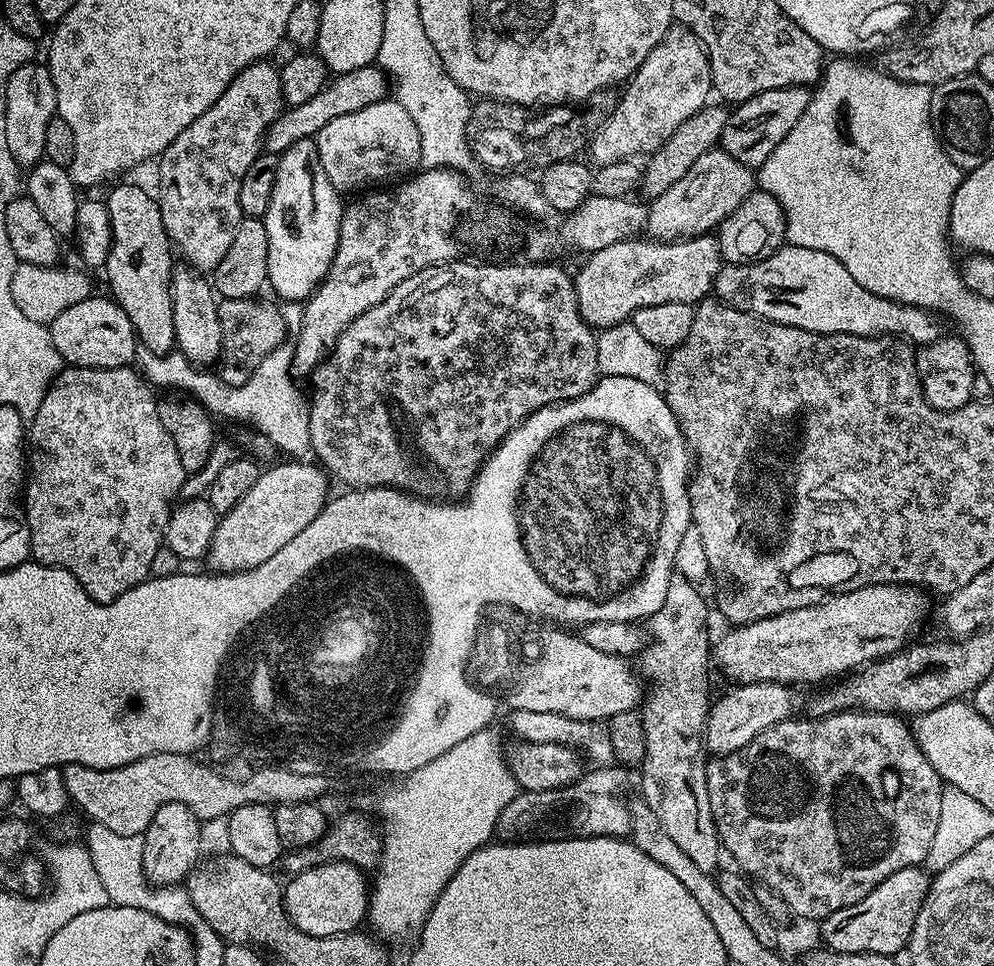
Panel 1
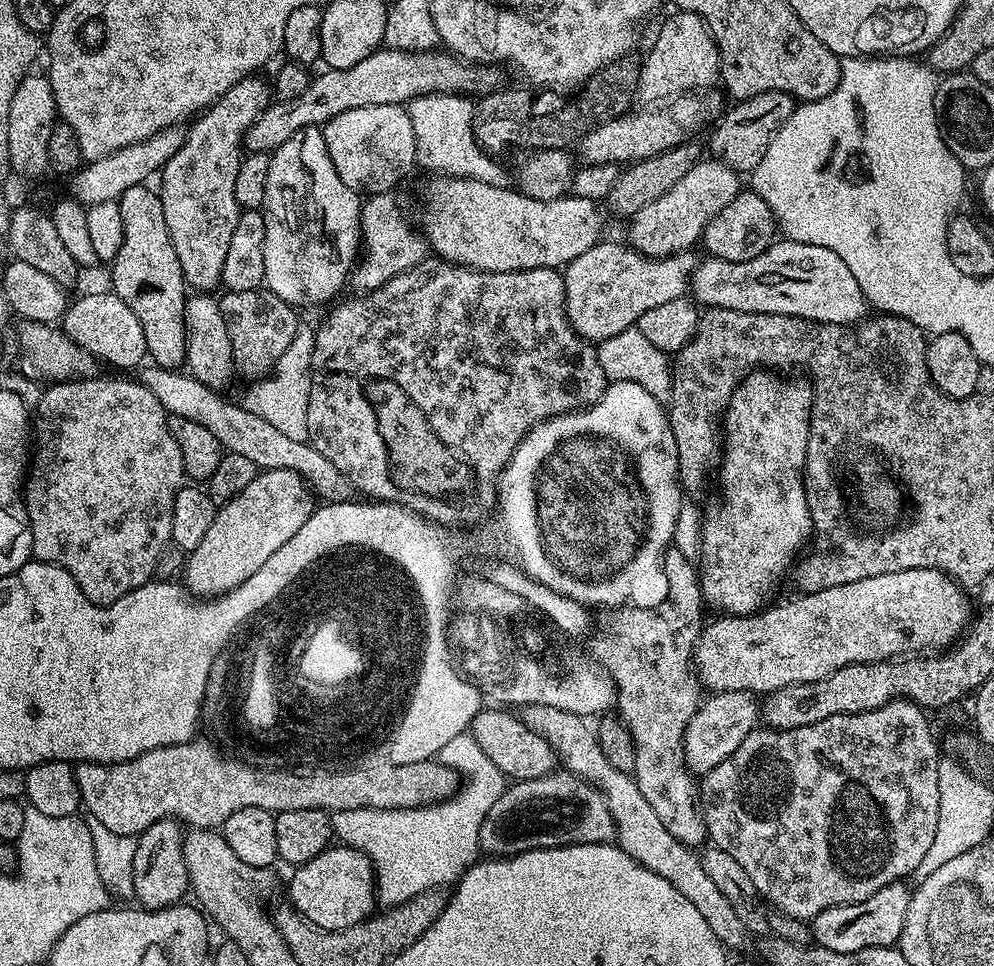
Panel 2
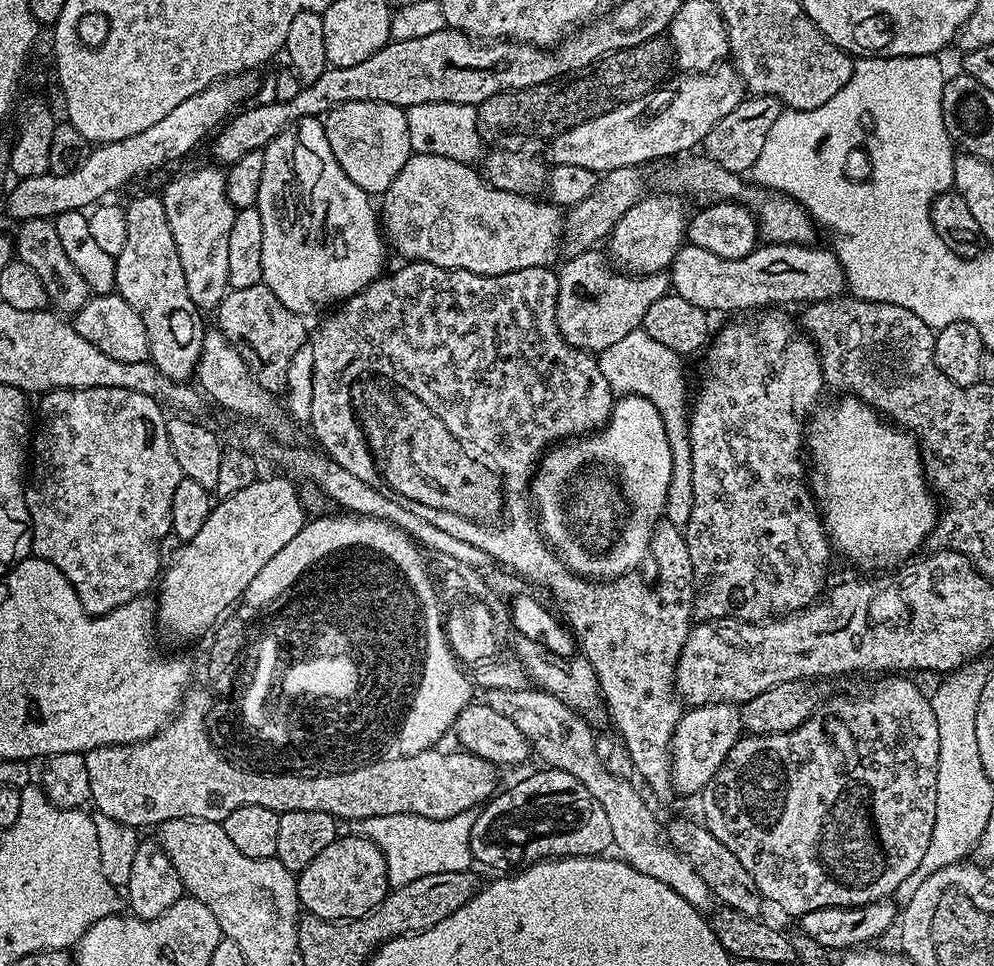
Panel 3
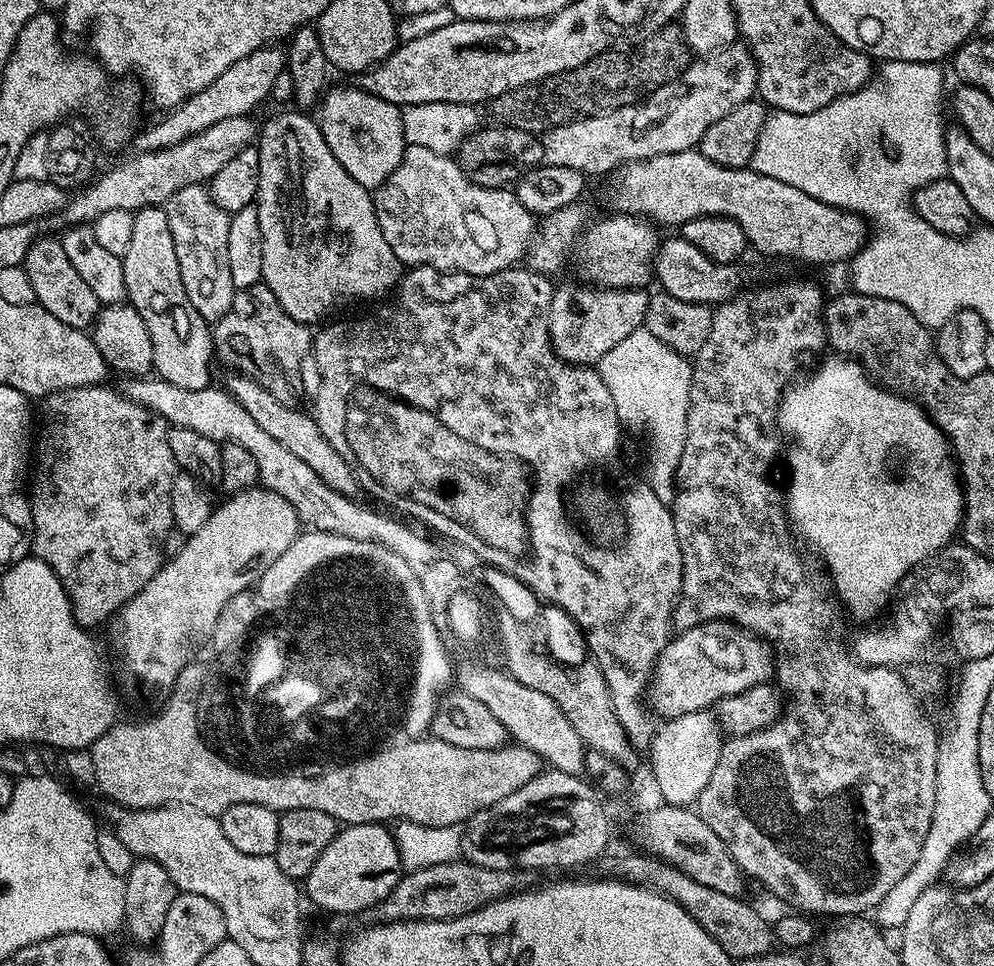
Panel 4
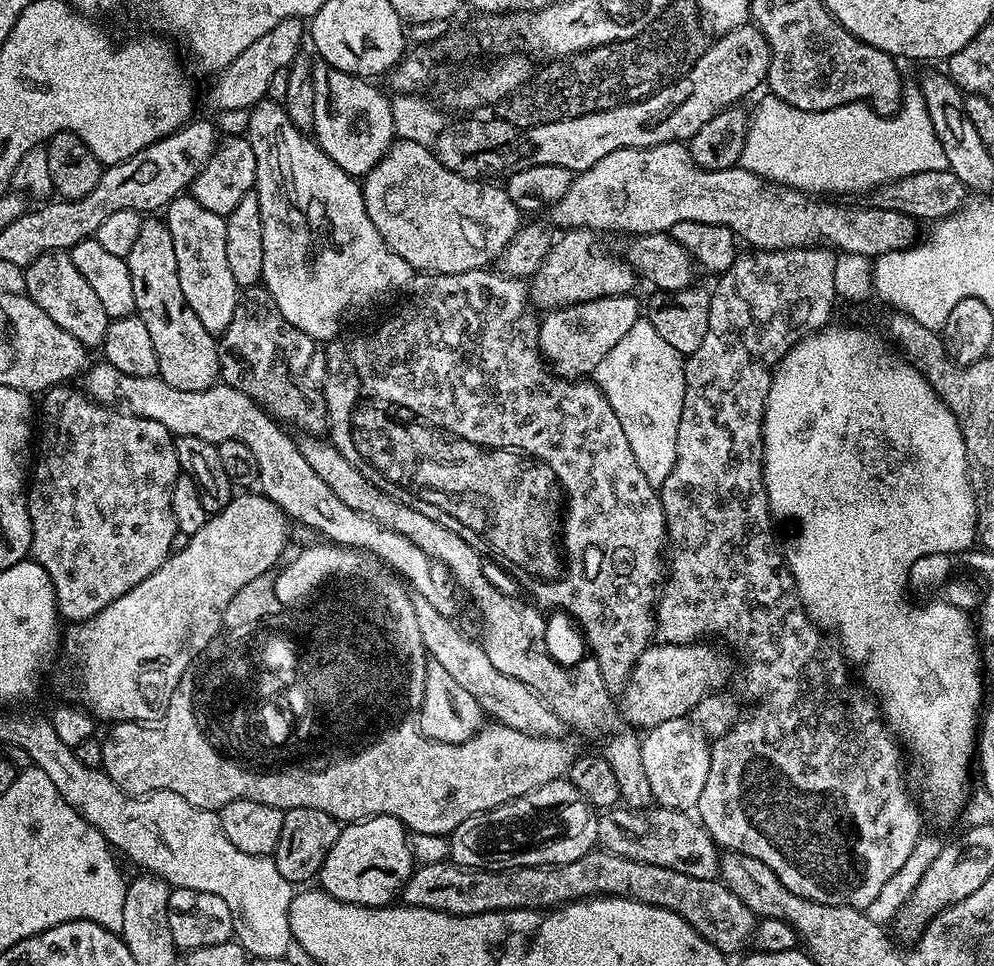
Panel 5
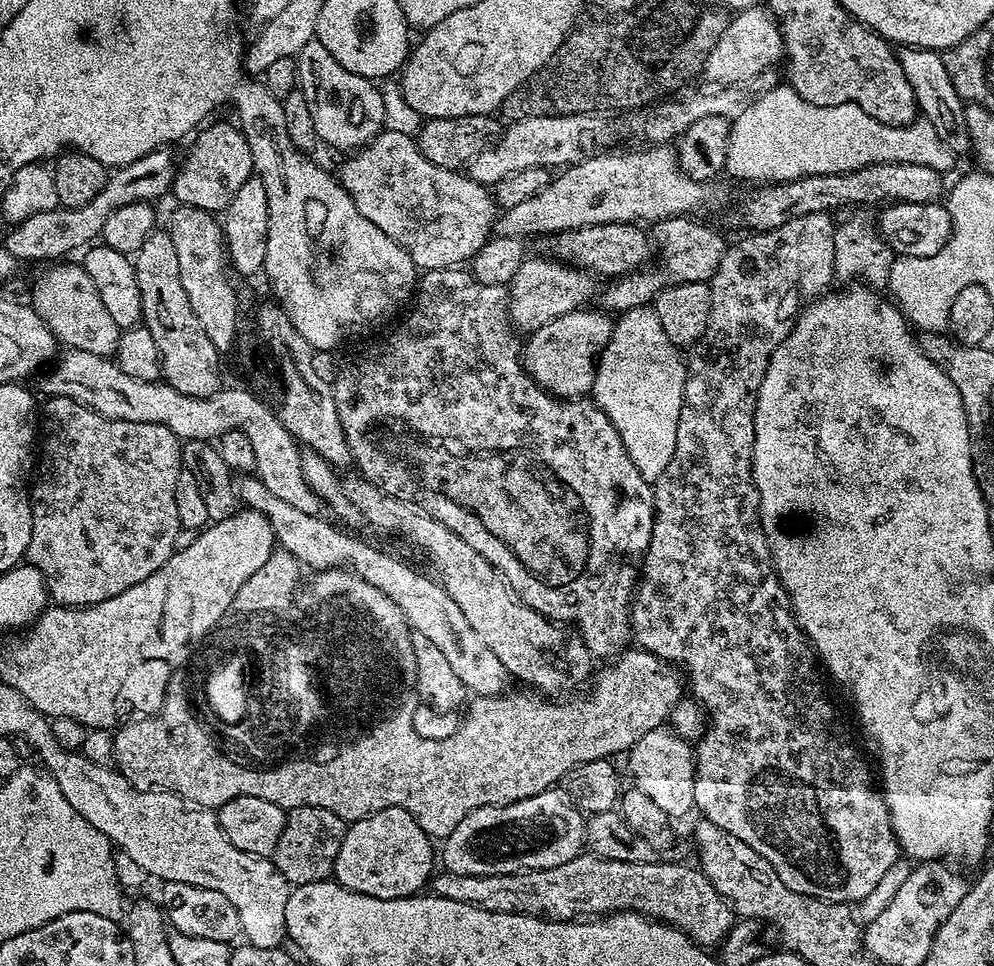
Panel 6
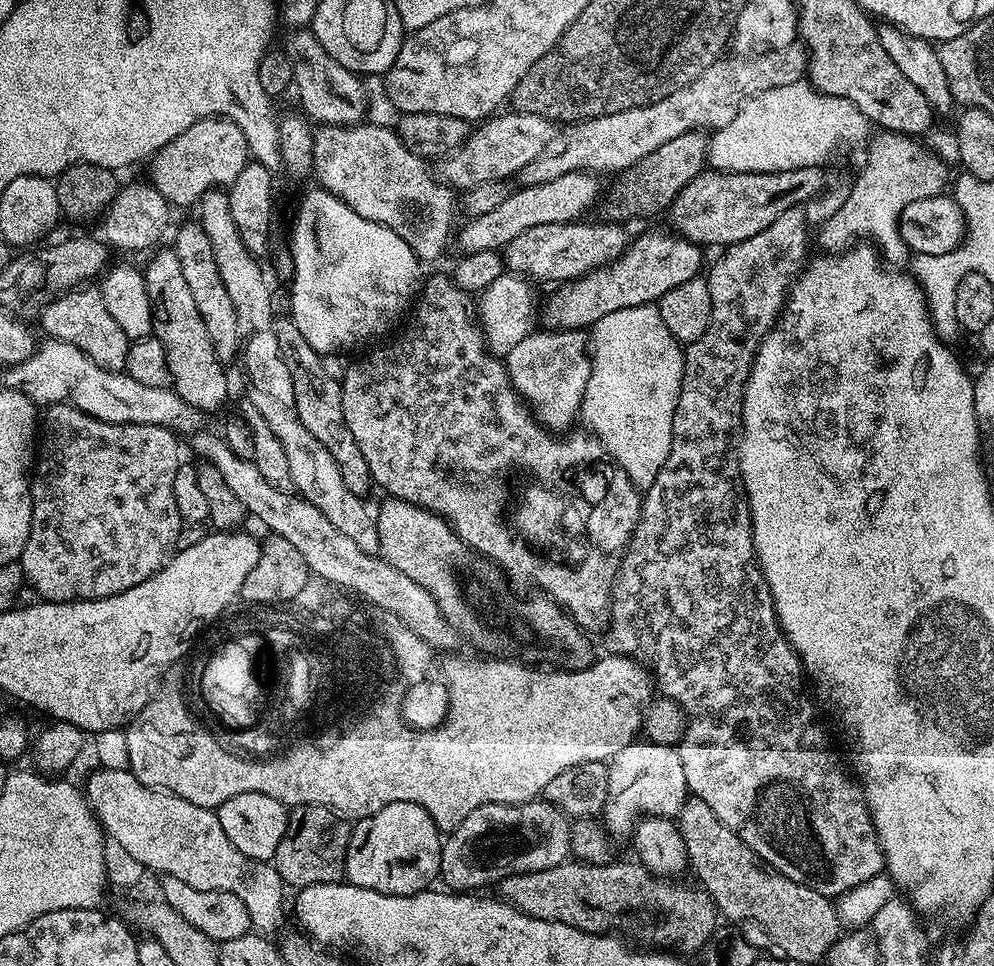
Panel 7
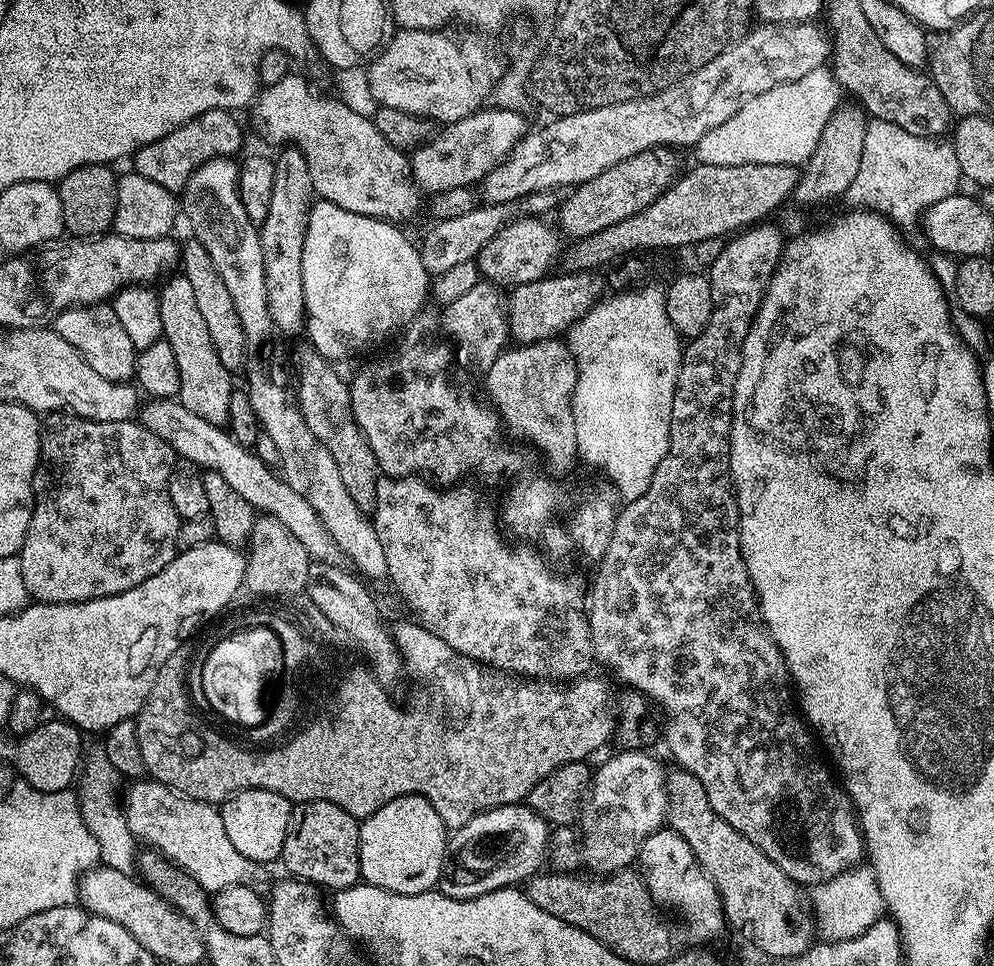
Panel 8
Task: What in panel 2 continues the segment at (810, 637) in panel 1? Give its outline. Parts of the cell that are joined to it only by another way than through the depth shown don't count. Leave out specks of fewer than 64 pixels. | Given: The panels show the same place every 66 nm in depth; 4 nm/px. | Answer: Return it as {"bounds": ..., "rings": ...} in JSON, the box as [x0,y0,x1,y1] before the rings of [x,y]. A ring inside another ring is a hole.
{"bounds":[694,568,974,694],"rings":[[[933,568],[898,570],[894,574],[878,574],[874,578],[806,592],[797,595],[797,600],[777,603],[751,616],[721,615],[713,624],[712,621],[705,623],[700,633],[694,671],[701,685],[705,689],[712,688],[708,690],[713,693],[767,694],[782,686],[818,682],[818,678],[826,678],[847,664],[873,664],[879,660],[895,660],[909,654],[928,654],[933,650],[951,648],[965,635],[974,616],[972,604],[963,591],[967,592],[947,572]]]}

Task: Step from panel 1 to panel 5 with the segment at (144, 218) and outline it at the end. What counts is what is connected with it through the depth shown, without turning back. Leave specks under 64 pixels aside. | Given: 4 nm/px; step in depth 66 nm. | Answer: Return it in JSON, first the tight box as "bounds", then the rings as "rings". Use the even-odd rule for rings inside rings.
{"bounds":[126,218,220,390],"rings":[[[148,218],[141,223],[134,250],[126,257],[130,282],[134,282],[135,315],[146,322],[146,331],[158,354],[158,375],[177,390],[206,390],[220,380],[217,337],[198,322],[198,314],[190,310],[182,285],[178,283],[178,261],[174,259],[174,238],[167,223]]]}

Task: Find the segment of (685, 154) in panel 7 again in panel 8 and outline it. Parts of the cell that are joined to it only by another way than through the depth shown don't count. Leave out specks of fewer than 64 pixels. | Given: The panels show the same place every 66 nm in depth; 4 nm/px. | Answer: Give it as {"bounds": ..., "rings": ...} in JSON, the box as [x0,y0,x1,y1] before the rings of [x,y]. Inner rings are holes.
{"bounds":[559,147,681,242],"rings":[[[671,147],[651,148],[642,154],[634,154],[634,158],[626,158],[610,166],[610,170],[598,174],[598,178],[590,182],[575,185],[567,193],[568,198],[559,203],[559,231],[575,242],[590,234],[598,234],[598,230],[606,230],[606,226],[614,226],[614,222],[622,222],[624,218],[637,216],[642,210],[646,210],[663,192],[672,187],[681,171],[680,160],[672,152],[675,151]]]}

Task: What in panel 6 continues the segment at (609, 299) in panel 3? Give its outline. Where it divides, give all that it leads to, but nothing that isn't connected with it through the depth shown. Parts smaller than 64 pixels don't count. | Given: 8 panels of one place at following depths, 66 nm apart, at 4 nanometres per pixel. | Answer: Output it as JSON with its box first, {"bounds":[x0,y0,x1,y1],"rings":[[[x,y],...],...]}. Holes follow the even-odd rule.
{"bounds":[523,306,614,400],"rings":[[[583,306],[570,314],[562,314],[562,318],[554,318],[554,322],[542,326],[523,341],[524,368],[534,383],[545,388],[552,396],[574,400],[587,397],[591,393],[600,353],[612,337],[614,323],[609,313],[593,308]]]}

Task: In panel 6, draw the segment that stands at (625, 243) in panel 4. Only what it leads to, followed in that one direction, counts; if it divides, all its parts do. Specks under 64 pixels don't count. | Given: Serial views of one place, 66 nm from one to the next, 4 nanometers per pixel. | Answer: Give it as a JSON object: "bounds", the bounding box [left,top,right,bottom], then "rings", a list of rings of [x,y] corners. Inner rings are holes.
{"bounds":[506,258,598,333],"rings":[[[525,258],[518,266],[512,281],[506,285],[508,319],[517,333],[537,332],[542,326],[554,322],[554,318],[562,318],[562,314],[570,314],[587,305],[591,301],[588,299],[597,295],[598,284],[596,288],[597,281],[591,271],[573,268],[571,264],[565,264],[555,258],[547,259]]]}

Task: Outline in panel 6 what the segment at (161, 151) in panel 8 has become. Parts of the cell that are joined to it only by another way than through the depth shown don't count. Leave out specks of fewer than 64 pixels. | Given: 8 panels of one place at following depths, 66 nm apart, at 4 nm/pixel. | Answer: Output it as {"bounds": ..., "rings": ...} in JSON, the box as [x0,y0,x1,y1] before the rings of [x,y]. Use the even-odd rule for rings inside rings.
{"bounds":[170,123,254,214],"rings":[[[235,123],[211,124],[201,127],[195,133],[191,141],[193,144],[189,146],[184,161],[179,161],[170,192],[173,197],[176,195],[177,205],[194,206],[213,214],[220,214],[228,207],[230,198],[238,194],[242,182],[252,177],[254,169],[250,146],[239,127]]]}

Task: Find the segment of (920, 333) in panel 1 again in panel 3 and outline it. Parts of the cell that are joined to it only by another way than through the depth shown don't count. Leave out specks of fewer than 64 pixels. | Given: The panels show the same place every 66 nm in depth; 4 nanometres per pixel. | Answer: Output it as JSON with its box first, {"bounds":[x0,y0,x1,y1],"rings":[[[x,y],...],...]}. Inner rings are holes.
{"bounds":[670,243,846,314],"rings":[[[685,243],[672,260],[670,269],[670,288],[673,293],[686,302],[694,302],[703,312],[732,312],[728,314],[744,314],[749,310],[759,310],[769,306],[789,306],[800,304],[807,306],[820,300],[837,299],[845,291],[846,281],[844,268],[835,251],[817,246],[803,244],[770,244],[761,243],[746,258],[718,258],[718,254],[710,254],[710,250],[702,250],[702,246]]]}

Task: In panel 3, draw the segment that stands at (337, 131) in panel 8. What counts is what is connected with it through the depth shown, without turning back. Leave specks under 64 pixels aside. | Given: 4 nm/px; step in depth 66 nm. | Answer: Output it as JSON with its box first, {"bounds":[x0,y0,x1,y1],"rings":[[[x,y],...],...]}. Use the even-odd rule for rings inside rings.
{"bounds":[382,154,566,276],"rings":[[[412,154],[397,177],[390,182],[389,188],[382,193],[382,200],[383,229],[391,247],[393,244],[404,255],[405,261],[421,260],[443,268],[470,270],[474,274],[497,276],[514,270],[526,270],[530,266],[543,268],[551,265],[556,251],[559,248],[561,251],[562,237],[566,232],[565,213],[555,204],[542,204],[532,196],[498,190],[473,165],[463,164],[454,158],[442,158],[438,154]]]}

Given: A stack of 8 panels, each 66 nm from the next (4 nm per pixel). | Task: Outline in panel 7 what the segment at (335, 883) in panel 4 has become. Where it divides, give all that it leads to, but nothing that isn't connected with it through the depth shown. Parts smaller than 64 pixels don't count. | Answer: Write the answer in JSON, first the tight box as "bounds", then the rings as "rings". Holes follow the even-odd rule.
{"bounds":[344,802,442,896],"rings":[[[390,802],[390,806],[382,806],[378,814],[355,821],[351,834],[344,863],[347,883],[362,886],[366,890],[378,890],[387,896],[413,896],[425,891],[431,885],[428,883],[439,877],[442,833],[428,811],[414,802]]]}

